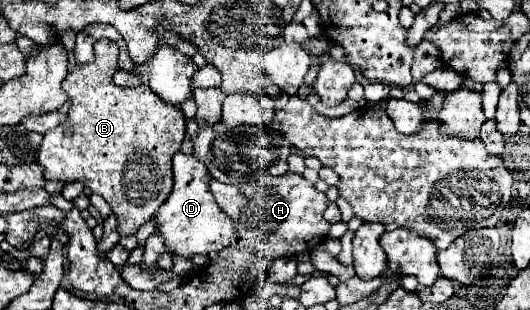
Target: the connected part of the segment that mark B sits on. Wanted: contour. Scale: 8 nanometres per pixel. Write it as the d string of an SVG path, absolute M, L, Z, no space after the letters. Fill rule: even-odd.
M100 39L94 47L92 63L76 63L70 67L66 79L62 81L62 89L68 93L70 109L68 121L48 131L38 149L38 163L44 167L46 179L56 181L82 181L94 193L102 195L110 205L112 213L118 217L120 233L136 233L140 225L144 225L160 203L170 195L174 187L172 177L172 157L180 151L180 143L186 135L186 119L178 107L166 105L158 95L148 87L118 87L112 81L112 75L118 71L118 45L110 39Z

